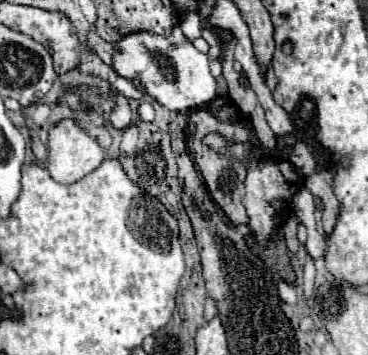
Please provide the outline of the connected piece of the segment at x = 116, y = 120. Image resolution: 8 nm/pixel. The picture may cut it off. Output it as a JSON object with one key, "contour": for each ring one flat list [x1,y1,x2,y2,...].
{"contour":[[112,90,112,98,114,98,114,108,112,108,110,116,106,118,106,122,108,122,108,126,112,126,112,128,124,130,124,128,128,128,128,126,134,122,132,106,130,106,128,98,122,96,118,90]]}

